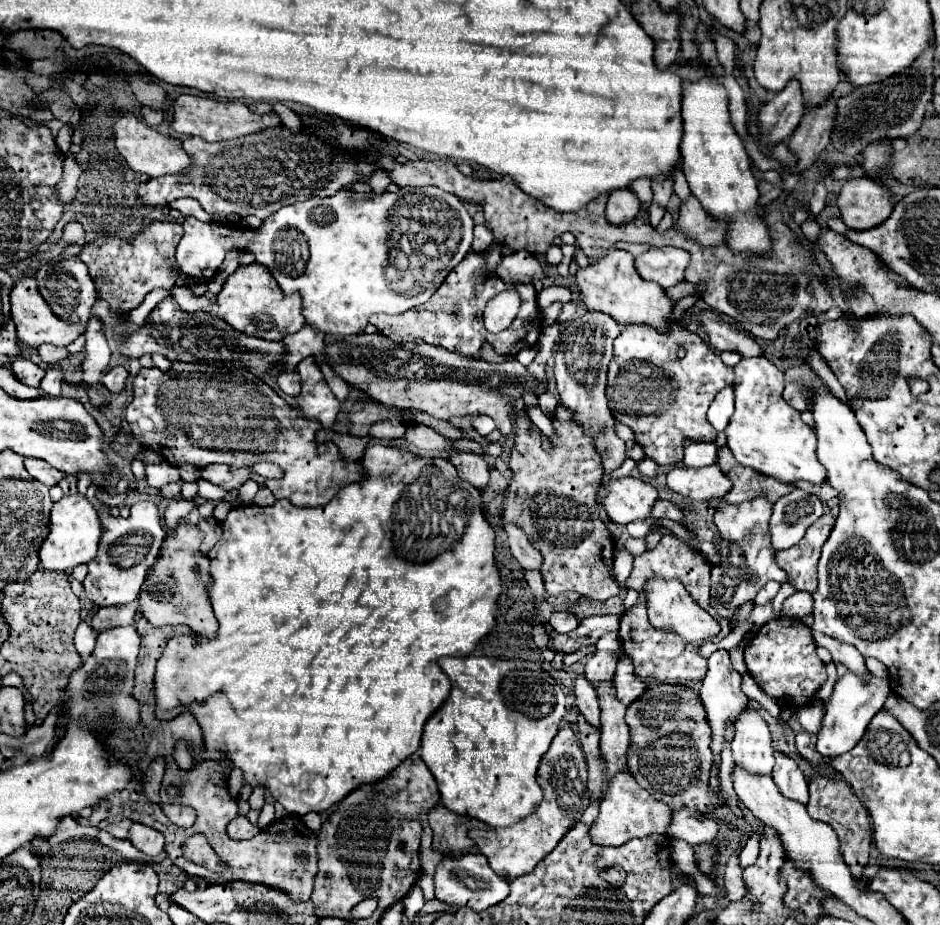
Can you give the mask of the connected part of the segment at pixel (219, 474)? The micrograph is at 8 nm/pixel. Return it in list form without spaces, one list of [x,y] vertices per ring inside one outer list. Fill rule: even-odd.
[[[209,465],[201,469],[201,477],[217,487],[223,487],[227,491],[239,489],[251,475],[251,469],[233,469],[225,465]]]

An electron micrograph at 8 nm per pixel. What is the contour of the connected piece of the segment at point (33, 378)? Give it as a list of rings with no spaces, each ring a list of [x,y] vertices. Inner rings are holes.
[[[23,357],[15,359],[13,365],[11,365],[11,369],[13,369],[15,377],[17,377],[21,383],[31,385],[31,387],[39,387],[41,379],[45,377],[45,369],[41,369],[37,363],[33,363],[33,361],[29,361],[29,359],[23,359]]]

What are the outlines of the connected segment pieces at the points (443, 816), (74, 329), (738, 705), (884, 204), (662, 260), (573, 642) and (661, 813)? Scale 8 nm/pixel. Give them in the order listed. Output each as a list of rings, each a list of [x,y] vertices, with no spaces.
[[[437,805],[429,811],[429,827],[433,829],[433,847],[437,851],[463,851],[475,843],[469,839],[469,817],[451,813],[447,807]]]
[[[19,277],[15,281],[9,297],[11,297],[11,317],[13,317],[13,323],[17,327],[17,339],[33,349],[43,345],[43,343],[67,347],[69,343],[73,343],[77,339],[77,335],[81,335],[85,331],[83,325],[69,325],[53,315],[49,305],[41,299],[41,295],[37,291],[37,283],[33,277]]]
[[[719,649],[715,651],[709,659],[707,659],[707,675],[703,679],[703,687],[701,687],[701,699],[705,699],[705,709],[707,709],[707,719],[709,719],[709,725],[713,729],[713,741],[711,741],[711,753],[713,753],[713,767],[711,767],[711,779],[709,779],[709,789],[719,797],[721,801],[721,807],[725,805],[725,797],[723,797],[723,791],[719,787],[719,759],[721,759],[721,751],[723,747],[727,745],[727,739],[725,739],[725,731],[727,731],[727,725],[735,725],[735,721],[741,717],[741,713],[745,711],[745,705],[747,705],[747,695],[741,691],[741,675],[733,669],[731,665],[731,657],[729,657],[729,651],[725,649]]]
[[[861,177],[861,179],[847,179],[847,183],[841,187],[837,195],[837,207],[841,211],[843,223],[853,229],[853,231],[865,231],[881,225],[893,211],[893,201],[891,201],[891,191],[883,189],[877,181]]]
[[[651,247],[647,253],[637,257],[635,263],[645,281],[655,281],[663,289],[669,289],[685,281],[685,269],[691,263],[691,255],[677,247]]]
[[[585,617],[577,629],[571,633],[559,635],[551,633],[551,649],[573,653],[581,649],[583,645],[597,643],[605,633],[617,633],[619,631],[619,617]]]
[[[619,773],[609,781],[607,793],[601,799],[601,811],[597,821],[591,825],[589,835],[595,845],[605,845],[605,847],[619,847],[625,845],[629,839],[637,835],[655,835],[655,833],[665,833],[667,827],[671,825],[673,811],[669,805],[653,799],[635,779],[633,775]]]

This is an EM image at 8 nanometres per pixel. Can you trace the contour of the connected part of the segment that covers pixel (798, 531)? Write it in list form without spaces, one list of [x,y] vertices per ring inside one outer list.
[[[795,489],[789,495],[781,497],[773,507],[773,515],[769,519],[769,535],[771,545],[779,549],[787,549],[795,545],[807,531],[811,523],[815,523],[823,515],[823,503],[817,495]]]

